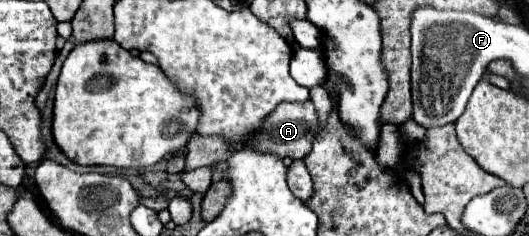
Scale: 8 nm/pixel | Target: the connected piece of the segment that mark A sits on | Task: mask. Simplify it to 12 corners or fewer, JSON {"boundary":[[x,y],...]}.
{"boundary":[[283,103],[265,119],[261,151],[303,159],[311,151],[313,103]]}

